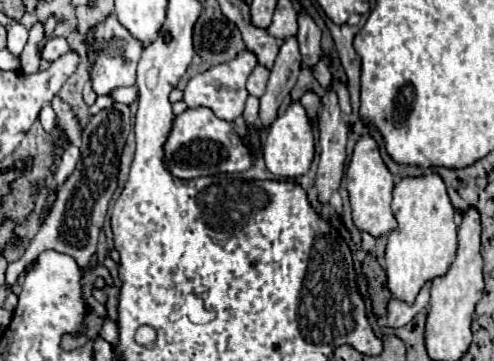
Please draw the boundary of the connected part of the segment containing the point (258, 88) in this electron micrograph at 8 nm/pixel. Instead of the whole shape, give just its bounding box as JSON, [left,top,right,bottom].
[247,65,269,97]

